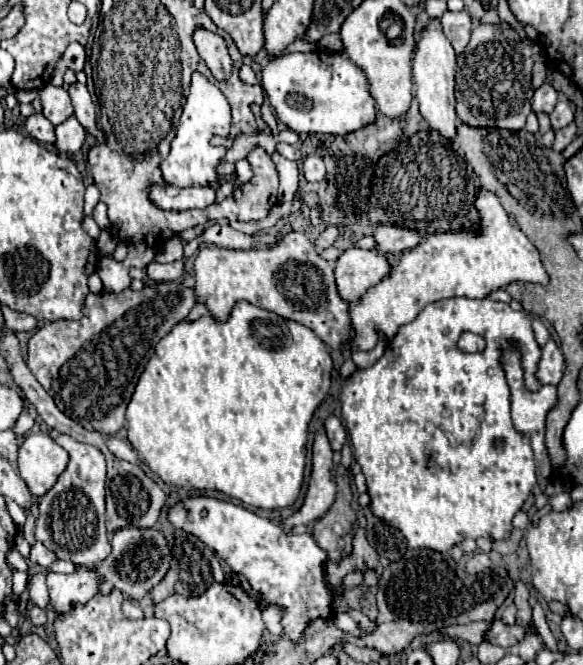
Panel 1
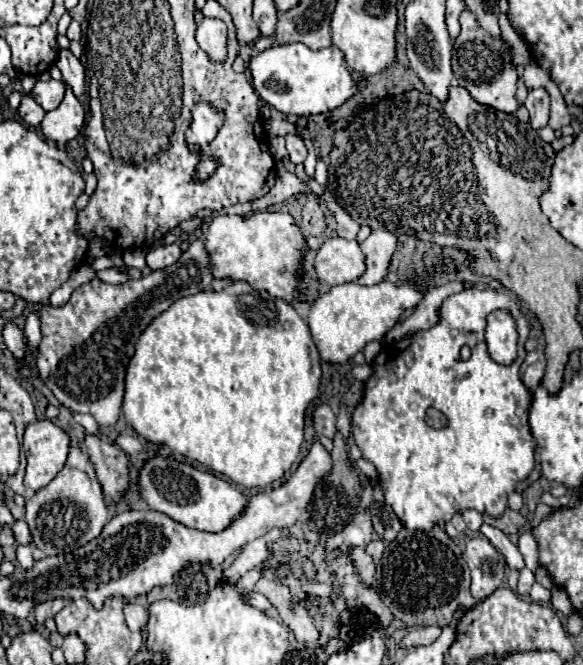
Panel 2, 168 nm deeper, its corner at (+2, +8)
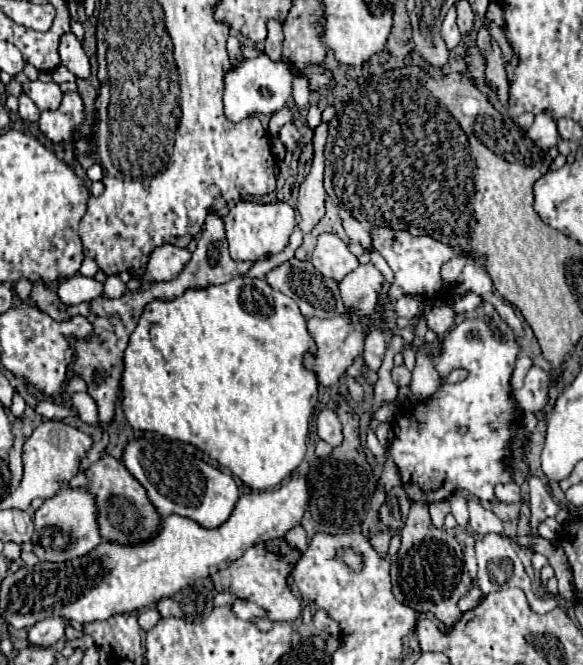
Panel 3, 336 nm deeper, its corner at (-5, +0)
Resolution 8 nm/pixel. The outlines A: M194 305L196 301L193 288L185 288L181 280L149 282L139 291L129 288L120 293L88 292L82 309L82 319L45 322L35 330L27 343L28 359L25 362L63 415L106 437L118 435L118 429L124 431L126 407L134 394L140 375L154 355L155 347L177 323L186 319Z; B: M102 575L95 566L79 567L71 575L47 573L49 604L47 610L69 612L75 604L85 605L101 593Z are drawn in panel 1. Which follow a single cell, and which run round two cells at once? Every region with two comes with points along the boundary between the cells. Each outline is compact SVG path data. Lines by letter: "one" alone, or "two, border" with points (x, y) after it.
A: one
B: one

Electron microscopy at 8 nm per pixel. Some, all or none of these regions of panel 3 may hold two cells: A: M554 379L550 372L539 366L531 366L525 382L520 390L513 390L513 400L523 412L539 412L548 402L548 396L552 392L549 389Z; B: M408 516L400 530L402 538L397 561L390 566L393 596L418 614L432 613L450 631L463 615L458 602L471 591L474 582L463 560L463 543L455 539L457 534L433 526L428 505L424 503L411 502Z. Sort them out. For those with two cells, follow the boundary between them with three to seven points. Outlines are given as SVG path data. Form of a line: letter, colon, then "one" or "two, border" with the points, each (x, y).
A: one
B: one

